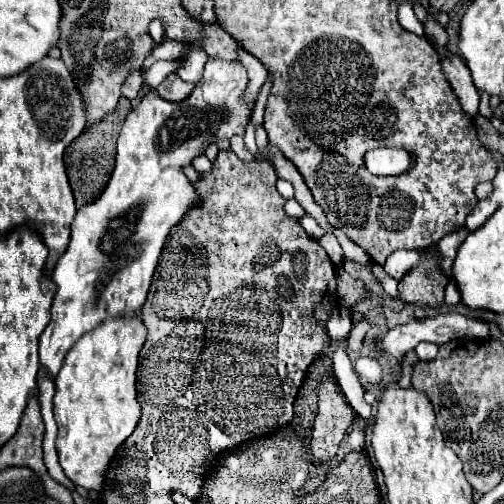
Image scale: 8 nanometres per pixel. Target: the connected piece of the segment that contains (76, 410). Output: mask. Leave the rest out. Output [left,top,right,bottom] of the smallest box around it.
[53,316,147,492]

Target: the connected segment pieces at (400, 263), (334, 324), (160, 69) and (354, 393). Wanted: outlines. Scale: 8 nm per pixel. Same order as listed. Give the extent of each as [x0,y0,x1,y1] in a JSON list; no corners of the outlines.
[[384,250,421,280],[327,308,353,340],[141,58,183,84],[331,346,371,418]]

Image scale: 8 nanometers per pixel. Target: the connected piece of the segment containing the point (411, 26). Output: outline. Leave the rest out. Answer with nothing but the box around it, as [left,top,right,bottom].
[397,4,425,36]

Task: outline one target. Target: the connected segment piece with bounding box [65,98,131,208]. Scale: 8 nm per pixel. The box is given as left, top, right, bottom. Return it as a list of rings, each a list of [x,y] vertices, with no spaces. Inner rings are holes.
[[[121,98],[115,112],[105,116],[101,122],[87,126],[79,138],[75,138],[67,150],[65,150],[65,166],[67,166],[67,176],[71,182],[71,190],[77,202],[77,208],[81,208],[83,204],[95,200],[103,188],[107,186],[107,180],[111,176],[113,164],[115,164],[115,142],[119,136],[119,128],[123,124],[123,120],[127,118],[127,114],[131,112],[131,102],[127,98]]]

